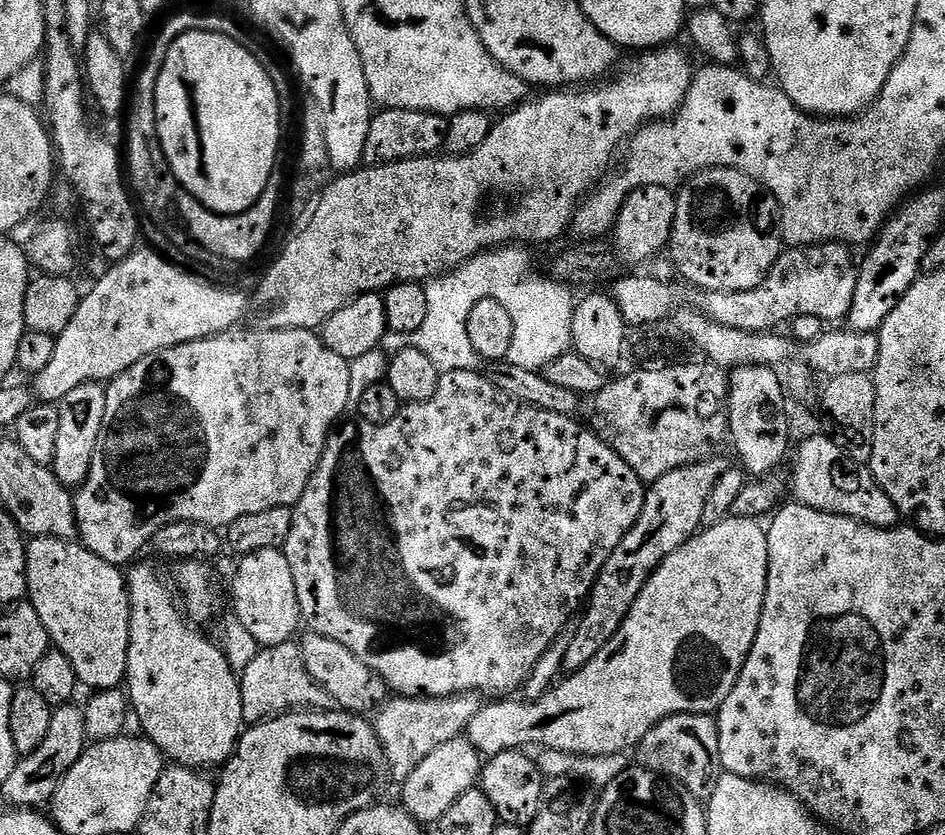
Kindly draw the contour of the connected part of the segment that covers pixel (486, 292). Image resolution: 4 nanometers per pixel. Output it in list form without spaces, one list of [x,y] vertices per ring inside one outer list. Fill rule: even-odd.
[[[505,246],[493,248],[487,252],[470,258],[464,264],[458,265],[443,276],[433,276],[431,280],[423,285],[426,296],[426,318],[418,330],[408,335],[385,334],[380,343],[383,351],[395,354],[404,348],[417,348],[426,354],[437,368],[440,374],[445,372],[457,372],[458,370],[472,370],[477,367],[478,357],[474,346],[470,346],[470,338],[466,334],[466,322],[470,318],[470,310],[483,300],[502,302],[506,306],[506,314],[514,322],[514,342],[510,342],[508,355],[514,366],[521,368],[524,374],[540,374],[554,358],[562,358],[562,354],[573,351],[572,347],[572,316],[576,312],[576,304],[572,300],[573,289],[569,285],[562,284],[551,275],[539,276],[536,268],[532,265],[532,256],[527,247]]]

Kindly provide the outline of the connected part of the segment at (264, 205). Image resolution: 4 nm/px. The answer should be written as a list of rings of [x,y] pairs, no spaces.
[[[273,174],[270,182],[266,182],[266,190],[262,190],[262,198],[250,206],[250,210],[240,212],[237,216],[220,216],[211,212],[207,205],[198,202],[186,191],[179,193],[180,201],[176,208],[184,219],[187,235],[197,244],[218,258],[229,259],[238,265],[247,265],[247,260],[252,260],[264,248],[268,235],[272,232],[272,223],[276,220],[276,207],[280,204],[280,176]]]

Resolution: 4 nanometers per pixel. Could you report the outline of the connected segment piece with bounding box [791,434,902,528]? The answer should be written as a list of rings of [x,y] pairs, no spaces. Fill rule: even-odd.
[[[826,434],[799,441],[795,445],[791,460],[795,503],[835,516],[848,516],[875,528],[895,528],[901,523],[899,510],[894,506],[894,502],[890,502],[882,486],[878,486],[871,471],[865,465],[857,464],[855,460],[844,455],[844,451]]]

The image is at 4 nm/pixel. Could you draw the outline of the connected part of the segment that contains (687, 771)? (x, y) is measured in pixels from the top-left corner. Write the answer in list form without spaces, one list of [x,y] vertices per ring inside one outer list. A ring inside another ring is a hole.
[[[678,714],[668,716],[662,722],[658,722],[642,738],[634,755],[637,756],[639,767],[647,768],[648,771],[656,773],[661,778],[667,778],[675,782],[683,791],[695,796],[697,800],[706,802],[714,794],[714,781],[721,775],[720,755],[718,754],[718,726],[711,715],[705,714]]]

